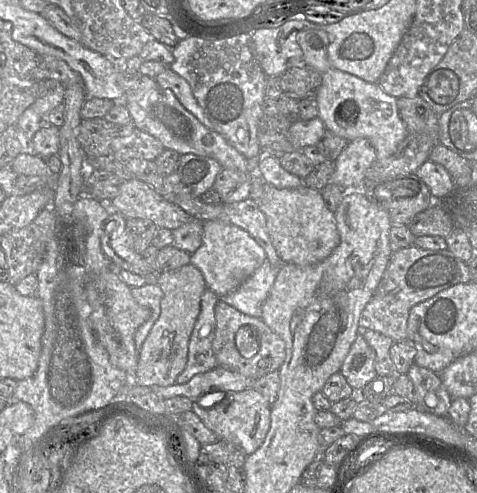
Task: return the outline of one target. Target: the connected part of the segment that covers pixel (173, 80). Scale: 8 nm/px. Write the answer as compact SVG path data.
M170 67L155 77L155 81L164 89L173 91L179 102L193 114L206 128L213 130L213 124L194 97L189 83Z

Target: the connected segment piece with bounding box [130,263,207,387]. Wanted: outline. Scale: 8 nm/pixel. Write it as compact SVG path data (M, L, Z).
M193 264L157 275L161 288L161 312L138 354L137 367L131 379L140 386L170 386L187 363L188 345L201 308L201 296L207 289L202 272Z

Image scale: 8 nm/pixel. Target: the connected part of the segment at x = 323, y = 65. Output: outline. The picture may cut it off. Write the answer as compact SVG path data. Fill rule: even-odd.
M302 30L297 34L297 43L303 51L304 63L316 69L322 76L322 84L315 98L318 117L323 121L326 130L348 141L366 138L375 149L379 161L392 156L408 135L399 115L397 98L385 93L378 83L368 83L333 67L327 55L329 37L324 30Z

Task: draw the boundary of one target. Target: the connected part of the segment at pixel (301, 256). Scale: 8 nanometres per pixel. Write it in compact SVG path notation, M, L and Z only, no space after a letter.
M265 182L257 205L265 215L267 231L283 263L317 264L328 258L340 243L334 213L327 208L319 190L304 185L278 189Z

